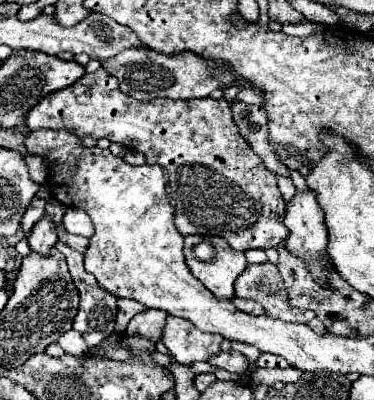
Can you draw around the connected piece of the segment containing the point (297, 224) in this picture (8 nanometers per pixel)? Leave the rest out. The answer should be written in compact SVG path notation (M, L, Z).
M307 190L307 192L297 192L295 198L289 202L287 212L285 212L285 226L289 228L289 236L283 242L285 250L289 250L289 254L301 258L307 264L309 274L313 276L315 282L319 282L319 286L323 288L331 288L329 280L327 280L327 270L331 268L329 262L329 254L327 254L327 228L325 228L325 218L323 212L319 210L319 204L315 200L315 192Z

